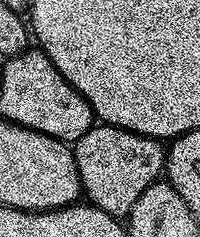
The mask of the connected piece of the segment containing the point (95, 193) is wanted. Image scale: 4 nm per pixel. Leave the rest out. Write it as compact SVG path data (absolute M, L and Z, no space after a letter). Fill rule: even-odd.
M103 123L93 124L72 150L87 202L117 219L128 215L138 196L161 176L166 165L166 149L157 138Z

